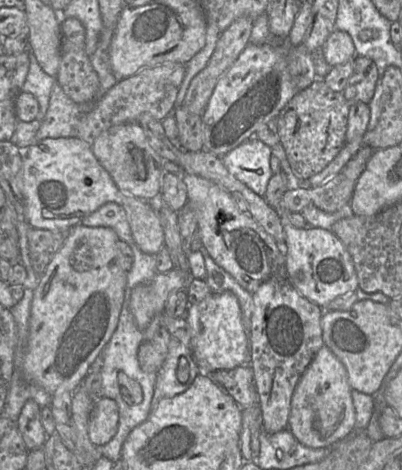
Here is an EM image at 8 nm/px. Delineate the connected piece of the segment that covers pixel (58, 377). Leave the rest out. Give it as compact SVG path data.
M76 225L70 229L63 246L40 276L31 305L23 376L27 382L43 388L50 395L64 391L73 394L117 328L127 286L127 272L120 264L119 240L109 227Z

